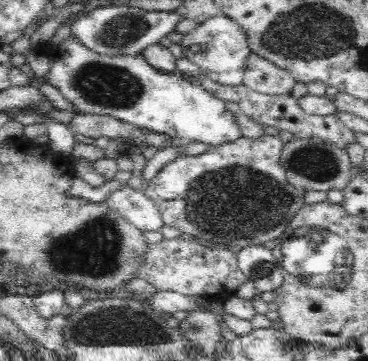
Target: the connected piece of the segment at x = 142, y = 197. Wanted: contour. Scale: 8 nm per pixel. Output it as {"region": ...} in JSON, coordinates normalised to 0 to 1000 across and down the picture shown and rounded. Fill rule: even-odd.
{"region":[[[345,510],[334,518],[283,557],[283,571],[389,640],[432,640],[446,620],[429,573],[383,526],[364,526]]]}

